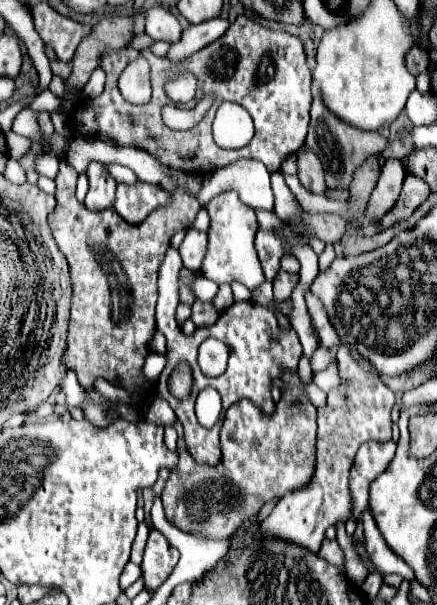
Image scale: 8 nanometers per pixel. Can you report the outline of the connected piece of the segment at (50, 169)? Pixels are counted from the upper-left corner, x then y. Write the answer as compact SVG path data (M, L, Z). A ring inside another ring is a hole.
M44 152L44 154L38 154L38 156L36 156L36 172L38 172L40 176L56 178L56 174L58 174L58 164L60 164L60 160L58 160L54 154L50 154L50 152Z

